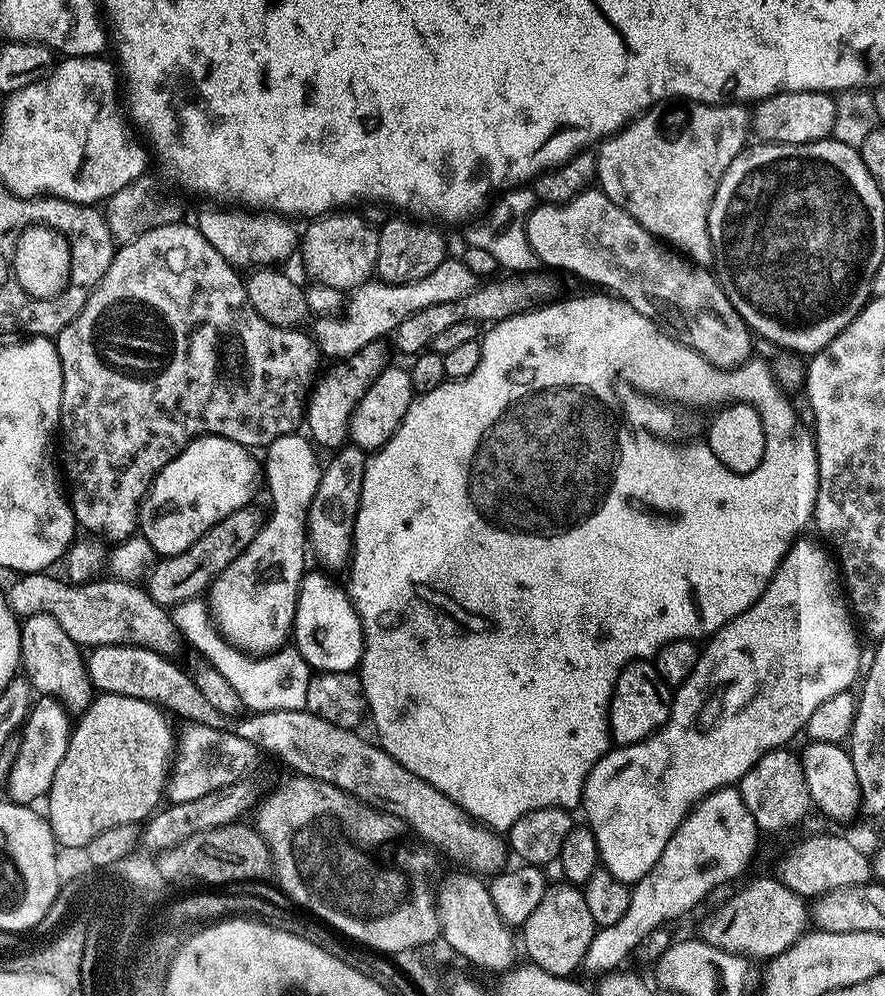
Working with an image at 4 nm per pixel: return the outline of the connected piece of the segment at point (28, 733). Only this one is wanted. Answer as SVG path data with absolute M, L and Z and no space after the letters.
M41 695L28 711L28 718L19 733L20 749L16 752L16 761L12 764L12 773L8 776L8 792L17 804L35 805L36 799L47 797L50 786L54 782L54 774L58 774L58 766L62 766L62 758L66 758L68 740L72 736L73 725L68 724L70 712L61 701L54 696Z

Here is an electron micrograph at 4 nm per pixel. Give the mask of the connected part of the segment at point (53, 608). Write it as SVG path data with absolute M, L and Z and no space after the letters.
M47 571L30 572L21 575L8 588L6 599L9 609L15 610L21 617L33 616L36 612L50 614L66 630L66 634L77 646L85 649L101 648L104 644L135 644L138 648L155 648L164 650L168 644L168 628L170 632L170 616L159 604L153 602L143 591L140 592L133 583L124 579L97 579L79 586L69 587L69 592L60 592L60 584Z

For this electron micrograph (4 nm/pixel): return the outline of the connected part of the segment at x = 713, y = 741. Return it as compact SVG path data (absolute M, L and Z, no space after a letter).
M797 539L796 543L792 545L792 549L784 556L783 564L780 564L776 573L772 575L772 581L769 582L768 588L758 598L758 602L754 602L754 606L747 608L737 620L731 620L728 627L721 628L717 635L711 637L710 642L703 645L694 674L690 674L690 678L686 678L686 682L675 689L668 723L655 736L649 737L641 744L613 747L607 756L602 757L596 763L594 770L590 770L588 780L584 784L582 813L584 812L585 818L588 819L585 820L587 827L592 829L596 839L596 845L600 851L600 864L608 868L610 874L614 874L614 878L618 878L623 884L635 885L637 880L642 879L658 863L662 858L662 850L666 850L666 842L670 842L670 838L678 830L678 826L704 797L709 796L712 792L720 791L721 788L739 785L740 779L767 752L791 745L791 740L799 732L801 735L807 729L810 714L814 714L814 710L818 710L818 706L822 706L822 702L826 702L826 698L834 698L834 694L849 691L857 683L862 672L862 660L860 664L861 637L858 635L858 628L854 623L850 605L847 599L842 597L841 581L839 579L832 580L833 557L831 555L829 555L830 557L824 556L823 550L816 548L814 541L804 539Z

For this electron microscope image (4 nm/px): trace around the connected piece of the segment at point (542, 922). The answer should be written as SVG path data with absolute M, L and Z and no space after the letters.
M553 887L550 896L544 897L534 914L530 914L530 918L522 926L522 948L523 951L524 948L528 951L527 959L531 963L550 974L568 978L573 975L572 963L576 963L576 966L583 965L590 950L590 942L598 929L583 894L576 893L575 896L572 892L563 892L562 889Z

